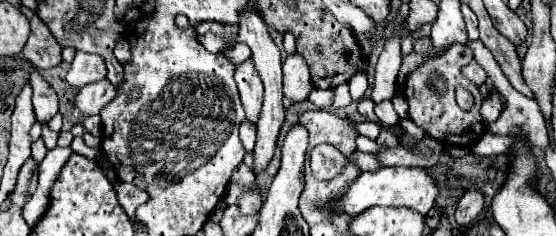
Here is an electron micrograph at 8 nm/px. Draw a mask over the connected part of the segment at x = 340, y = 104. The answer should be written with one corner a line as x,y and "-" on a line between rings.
342,84
342,86
336,86
334,88
334,100
332,100
332,108
344,108
352,102
350,98
350,92
348,92
348,84

